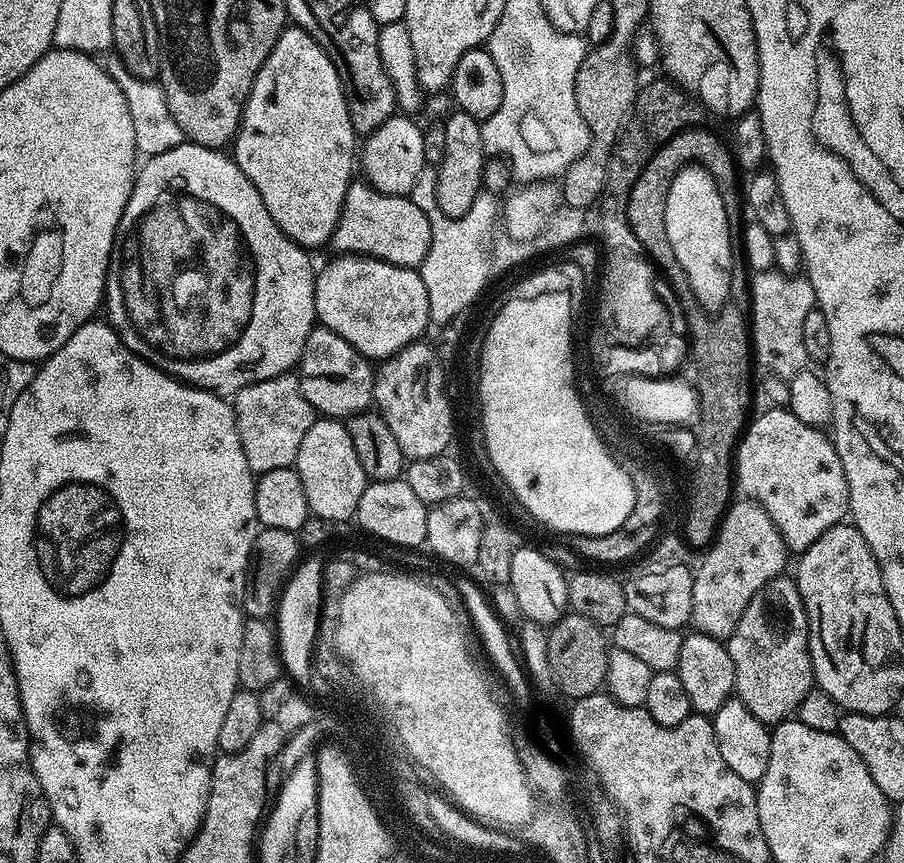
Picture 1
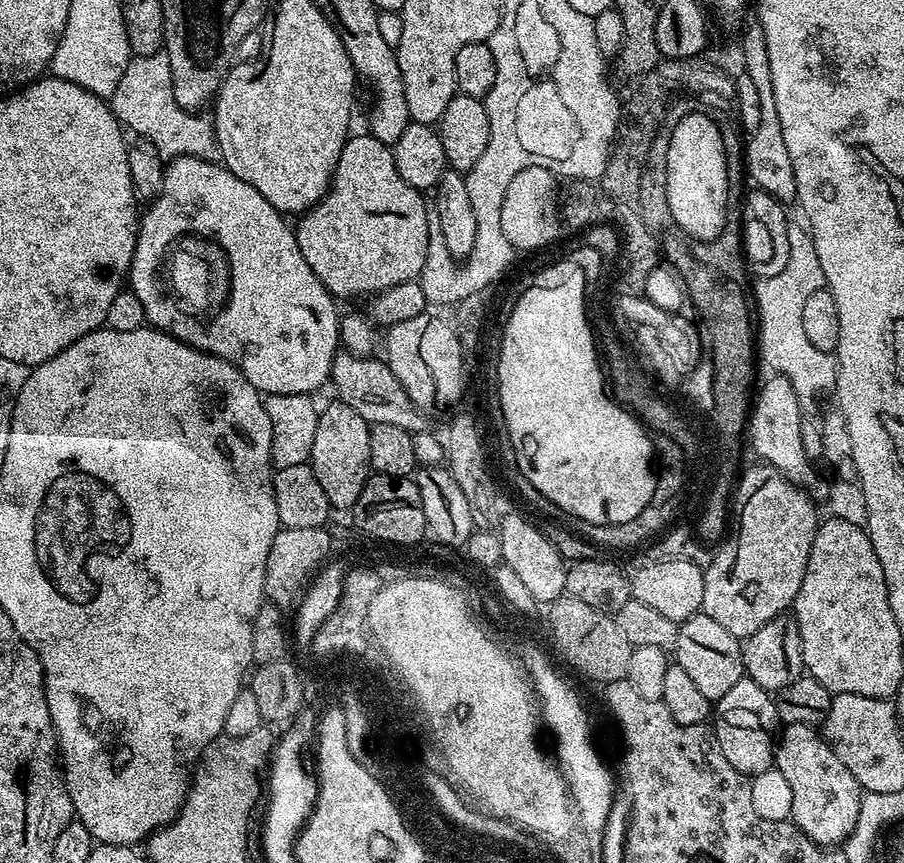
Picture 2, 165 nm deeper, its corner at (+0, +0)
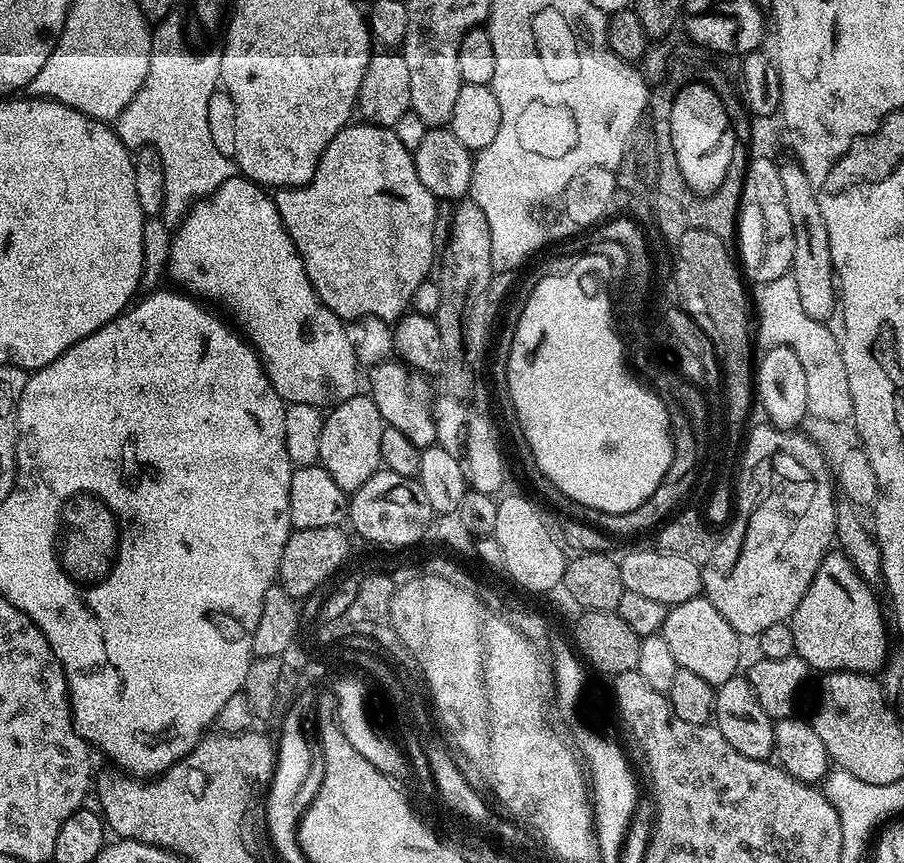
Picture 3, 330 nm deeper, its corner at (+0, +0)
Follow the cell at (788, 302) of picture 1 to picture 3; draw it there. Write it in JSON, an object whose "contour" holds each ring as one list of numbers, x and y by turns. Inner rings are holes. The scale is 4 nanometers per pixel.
{"contour":[[791,273,774,282,759,285,754,292,754,306,758,308,756,340,764,348,786,345,794,350,805,371,806,404,809,415,815,420,840,423,852,415,852,399,846,377,845,363,839,339,831,334,824,322,810,319,801,307,796,282]]}

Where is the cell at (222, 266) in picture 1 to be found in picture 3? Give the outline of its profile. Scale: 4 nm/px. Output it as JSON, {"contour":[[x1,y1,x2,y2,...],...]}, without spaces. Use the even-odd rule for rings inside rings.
{"contour":[[243,174,231,176,229,180,222,182,222,186,218,186,213,190,211,196,197,199,184,213,175,228,176,233,172,236,172,245,168,248,168,272,172,275,173,282,176,283,173,285,179,286,185,293,191,294,193,297,203,298,205,301,213,300,214,303,221,304,233,316,231,319,234,321,235,327,239,329,244,339,255,348,256,354,264,366,264,372,274,386,276,393,280,395,281,400,288,404,309,404,321,410,328,410,335,405,346,402,351,396,357,395,356,370,358,370,358,363,354,348,352,348,350,340,347,338,348,329,345,321,341,320,339,316,335,316,324,305,322,298,318,298,318,294,306,274,302,258,278,214,276,201,263,187,256,185]]}

